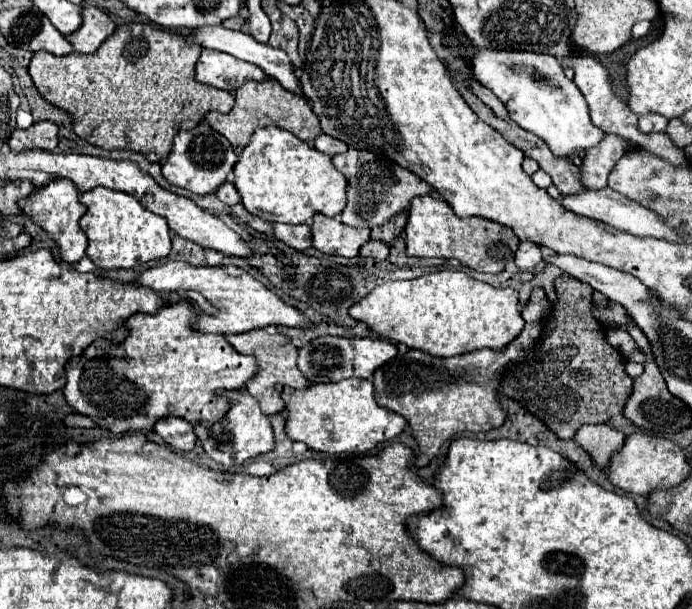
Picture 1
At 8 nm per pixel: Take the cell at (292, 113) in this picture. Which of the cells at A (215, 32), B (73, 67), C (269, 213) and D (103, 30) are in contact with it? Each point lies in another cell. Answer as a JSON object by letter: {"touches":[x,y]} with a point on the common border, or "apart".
{"A":{"touches":[284,87]},"B":{"touches":[221,112]},"C":{"touches":[280,128]},"D":"apart"}

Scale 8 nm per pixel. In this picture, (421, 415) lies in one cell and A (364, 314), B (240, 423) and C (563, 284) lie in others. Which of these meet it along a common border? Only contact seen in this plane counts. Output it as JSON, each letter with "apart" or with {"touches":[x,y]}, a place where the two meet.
{"A":{"touches":[478,349]},"B":"apart","C":{"touches":[528,354]}}

